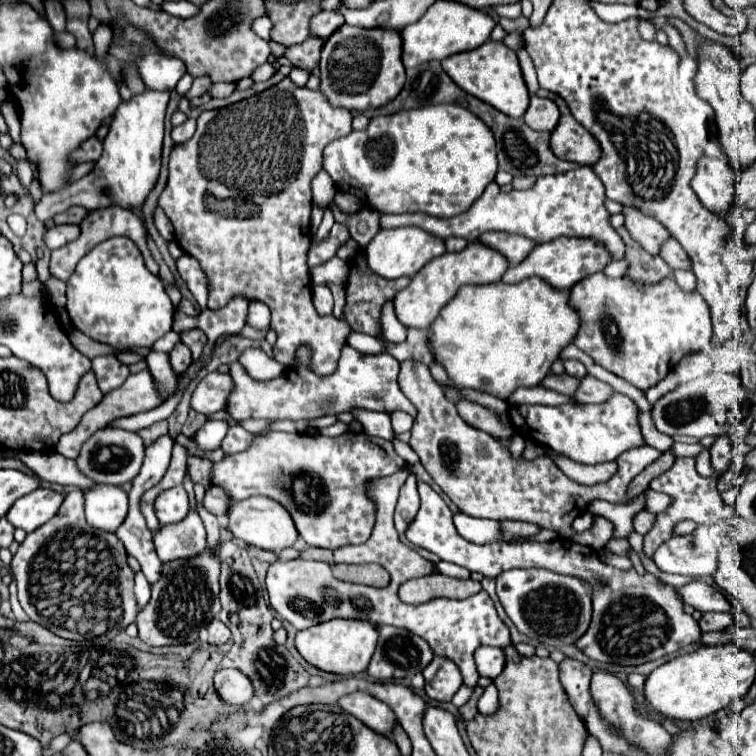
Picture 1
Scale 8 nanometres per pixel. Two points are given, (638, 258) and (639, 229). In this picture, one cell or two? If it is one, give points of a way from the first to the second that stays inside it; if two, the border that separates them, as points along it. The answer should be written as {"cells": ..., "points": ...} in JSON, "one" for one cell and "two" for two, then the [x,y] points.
{"cells":"two","points":[[623,226],[628,230],[628,233],[631,235],[631,238],[633,238],[633,240],[636,240],[645,250],[648,250],[651,254],[659,255]]}

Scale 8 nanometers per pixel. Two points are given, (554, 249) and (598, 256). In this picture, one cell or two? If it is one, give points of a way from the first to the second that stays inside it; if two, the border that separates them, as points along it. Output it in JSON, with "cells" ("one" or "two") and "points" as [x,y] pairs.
{"cells":"one","points":[[596,254]]}

